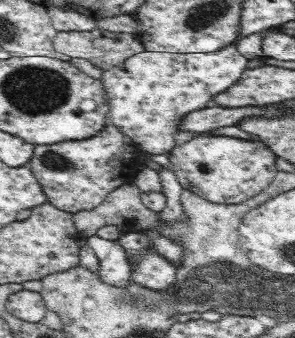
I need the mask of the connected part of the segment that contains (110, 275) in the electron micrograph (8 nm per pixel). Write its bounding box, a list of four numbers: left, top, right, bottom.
[84,235,133,288]

